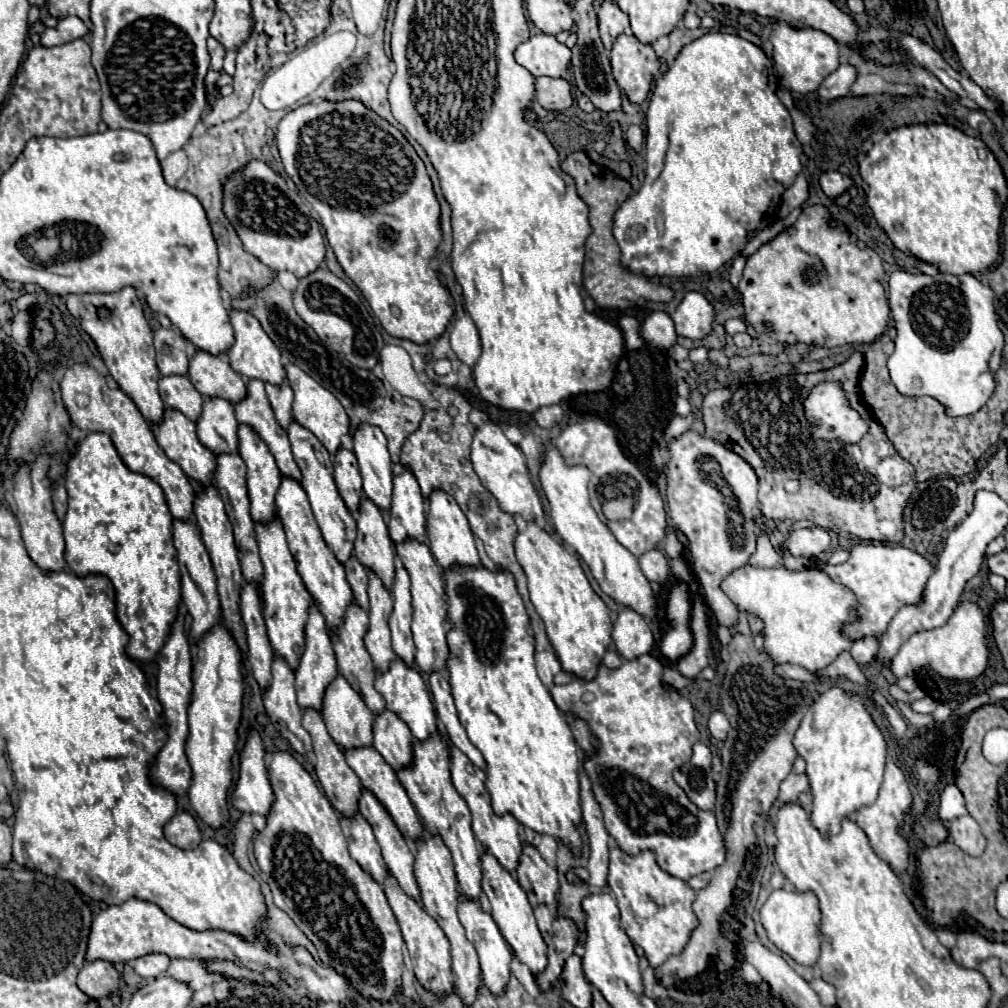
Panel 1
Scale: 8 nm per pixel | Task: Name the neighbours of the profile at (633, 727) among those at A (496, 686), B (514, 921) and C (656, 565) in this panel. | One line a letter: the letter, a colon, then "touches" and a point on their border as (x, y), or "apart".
A: touches (557, 705)
B: apart
C: apart

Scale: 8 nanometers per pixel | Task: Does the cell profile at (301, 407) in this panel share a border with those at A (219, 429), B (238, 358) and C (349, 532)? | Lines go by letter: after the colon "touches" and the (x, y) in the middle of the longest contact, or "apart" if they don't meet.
A: apart
B: touches (285, 373)
C: touches (313, 435)

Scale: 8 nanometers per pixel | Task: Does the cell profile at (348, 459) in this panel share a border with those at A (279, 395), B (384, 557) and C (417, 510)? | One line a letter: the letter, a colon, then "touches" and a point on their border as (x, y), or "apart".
A: apart
B: touches (359, 506)
C: apart

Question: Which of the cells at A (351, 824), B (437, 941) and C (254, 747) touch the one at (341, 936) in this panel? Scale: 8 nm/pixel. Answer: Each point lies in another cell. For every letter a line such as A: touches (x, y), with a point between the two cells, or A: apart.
A: touches (353, 858)
B: touches (395, 918)
C: touches (271, 785)

